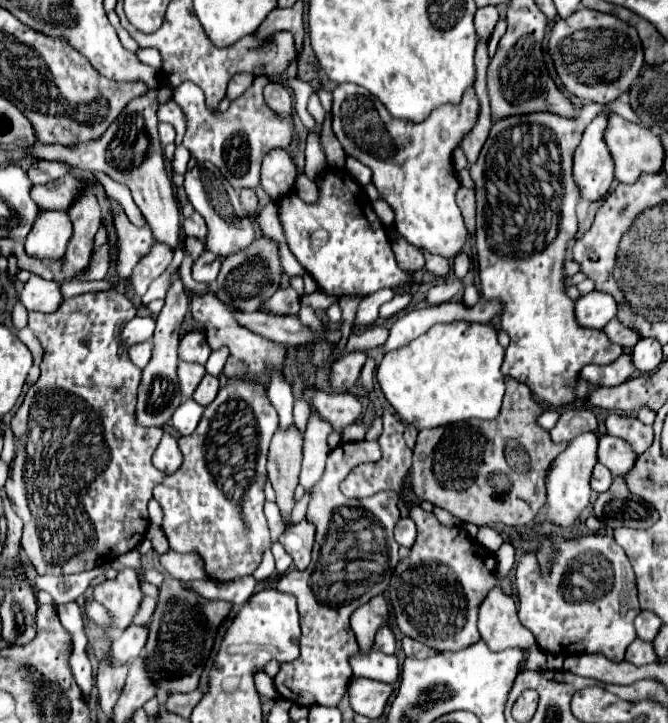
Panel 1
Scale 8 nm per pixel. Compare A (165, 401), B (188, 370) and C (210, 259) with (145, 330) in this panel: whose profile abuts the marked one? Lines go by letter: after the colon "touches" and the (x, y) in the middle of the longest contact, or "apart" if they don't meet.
A: touches (154, 328)
B: apart
C: apart

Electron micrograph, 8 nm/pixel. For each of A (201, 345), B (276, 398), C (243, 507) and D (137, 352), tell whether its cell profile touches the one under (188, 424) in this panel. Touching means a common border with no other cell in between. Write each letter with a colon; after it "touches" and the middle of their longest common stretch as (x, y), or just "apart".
A: apart
B: apart
C: touches (197, 425)
D: apart

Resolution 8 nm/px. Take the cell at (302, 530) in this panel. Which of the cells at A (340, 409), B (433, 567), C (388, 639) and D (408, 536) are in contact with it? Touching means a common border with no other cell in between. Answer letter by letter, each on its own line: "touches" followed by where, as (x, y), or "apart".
A: apart
B: apart
C: apart
D: apart

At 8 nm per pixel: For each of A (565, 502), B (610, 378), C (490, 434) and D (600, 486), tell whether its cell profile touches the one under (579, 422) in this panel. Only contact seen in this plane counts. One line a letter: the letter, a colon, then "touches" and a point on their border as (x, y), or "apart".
A: touches (581, 433)
B: apart
C: touches (555, 441)
D: apart

